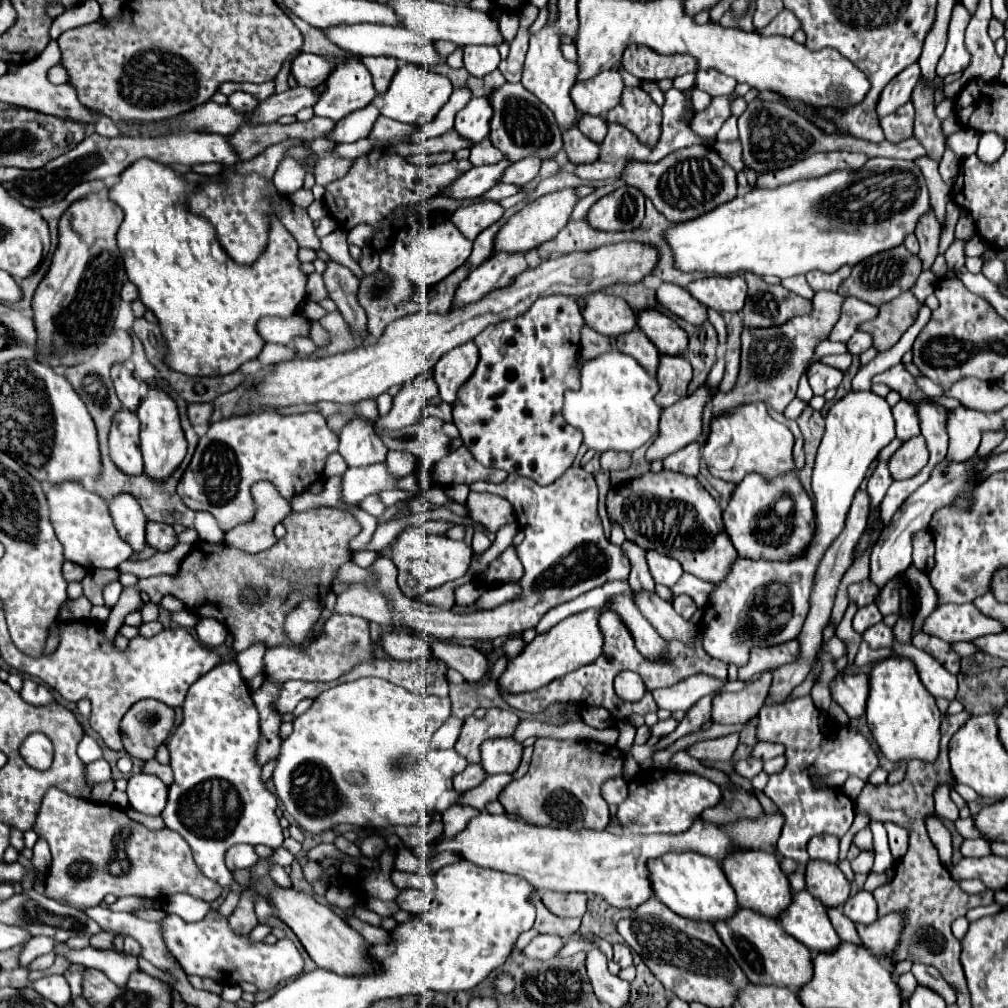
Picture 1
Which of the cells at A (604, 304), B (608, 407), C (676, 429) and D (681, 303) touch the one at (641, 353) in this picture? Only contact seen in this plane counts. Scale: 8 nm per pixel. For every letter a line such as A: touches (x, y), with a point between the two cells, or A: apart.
A: touches (626, 333)
B: touches (635, 360)
C: apart
D: apart

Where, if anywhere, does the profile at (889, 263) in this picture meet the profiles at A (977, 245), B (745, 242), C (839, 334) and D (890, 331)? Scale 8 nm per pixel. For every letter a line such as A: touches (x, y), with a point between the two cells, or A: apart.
A: apart
B: touches (876, 253)
C: touches (862, 300)
D: touches (895, 297)

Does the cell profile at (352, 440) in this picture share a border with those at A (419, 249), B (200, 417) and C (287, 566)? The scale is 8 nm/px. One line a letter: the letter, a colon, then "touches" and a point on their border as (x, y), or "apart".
A: apart
B: apart
C: apart

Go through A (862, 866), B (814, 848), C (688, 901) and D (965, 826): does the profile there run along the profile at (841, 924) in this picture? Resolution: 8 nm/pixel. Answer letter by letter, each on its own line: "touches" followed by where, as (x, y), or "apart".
A: apart
B: apart
C: apart
D: apart

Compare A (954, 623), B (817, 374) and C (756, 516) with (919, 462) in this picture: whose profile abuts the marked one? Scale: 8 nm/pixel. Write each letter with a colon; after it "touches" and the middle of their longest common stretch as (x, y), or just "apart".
A: apart
B: apart
C: apart

